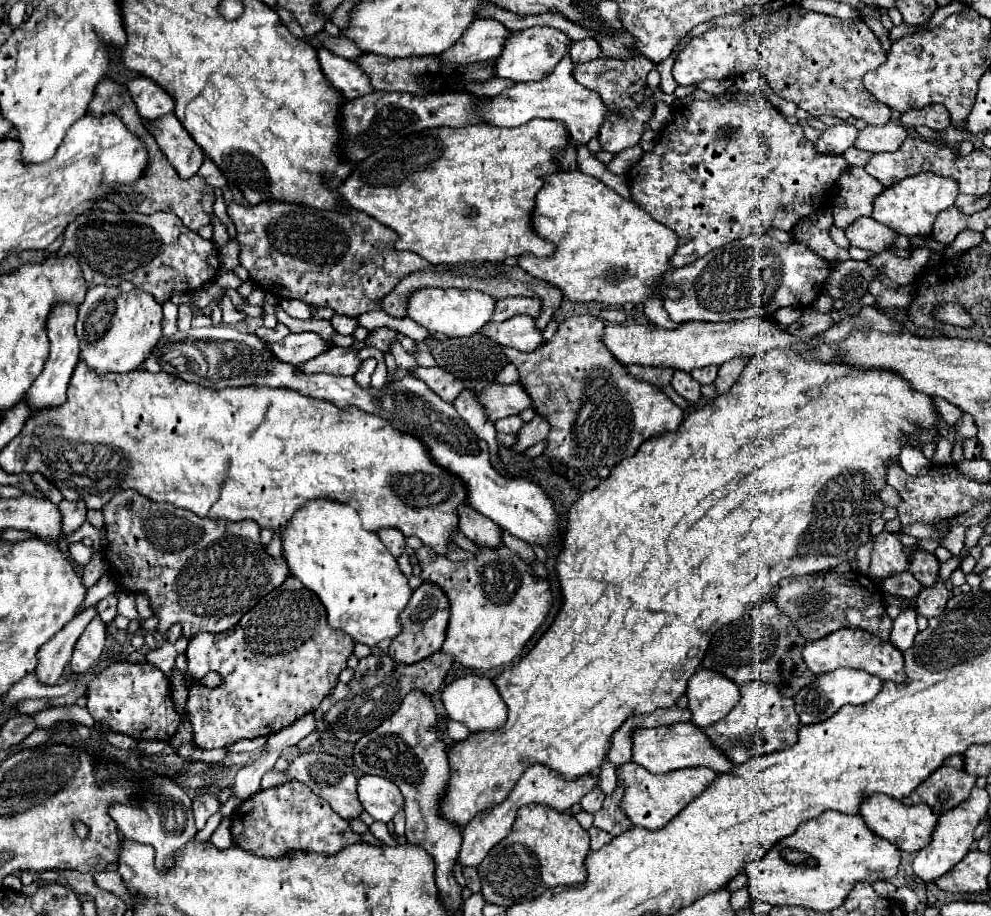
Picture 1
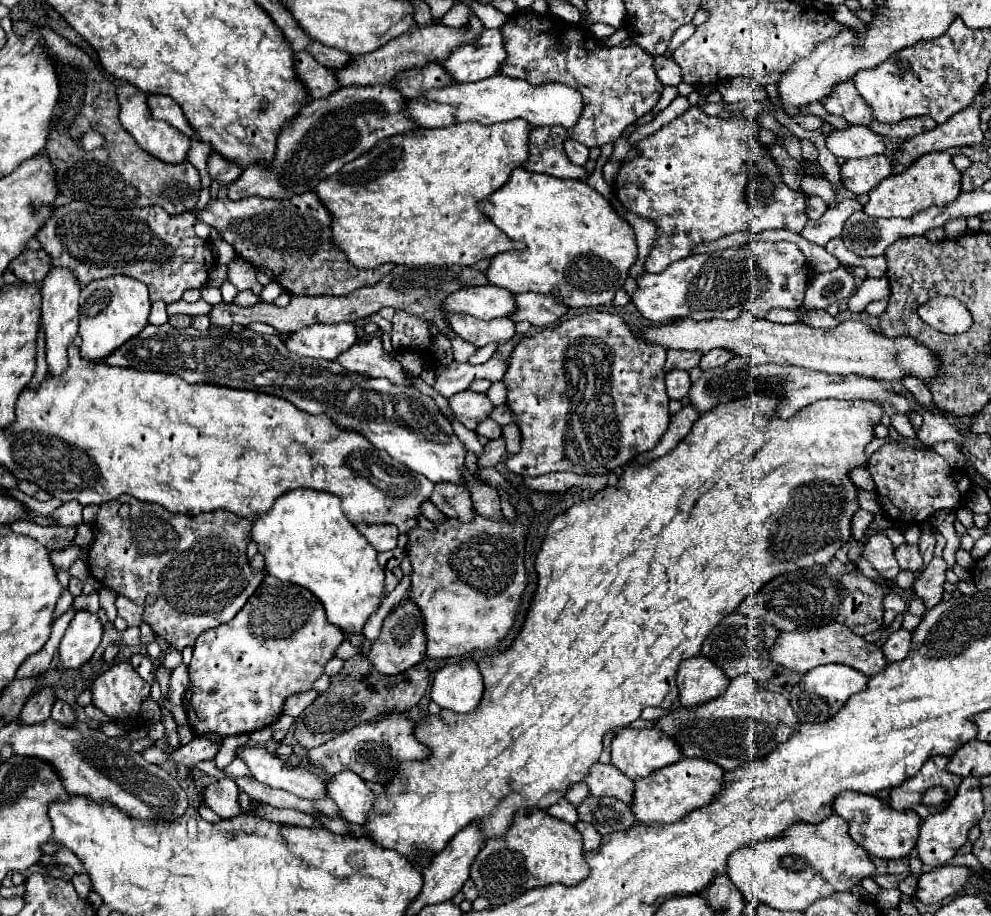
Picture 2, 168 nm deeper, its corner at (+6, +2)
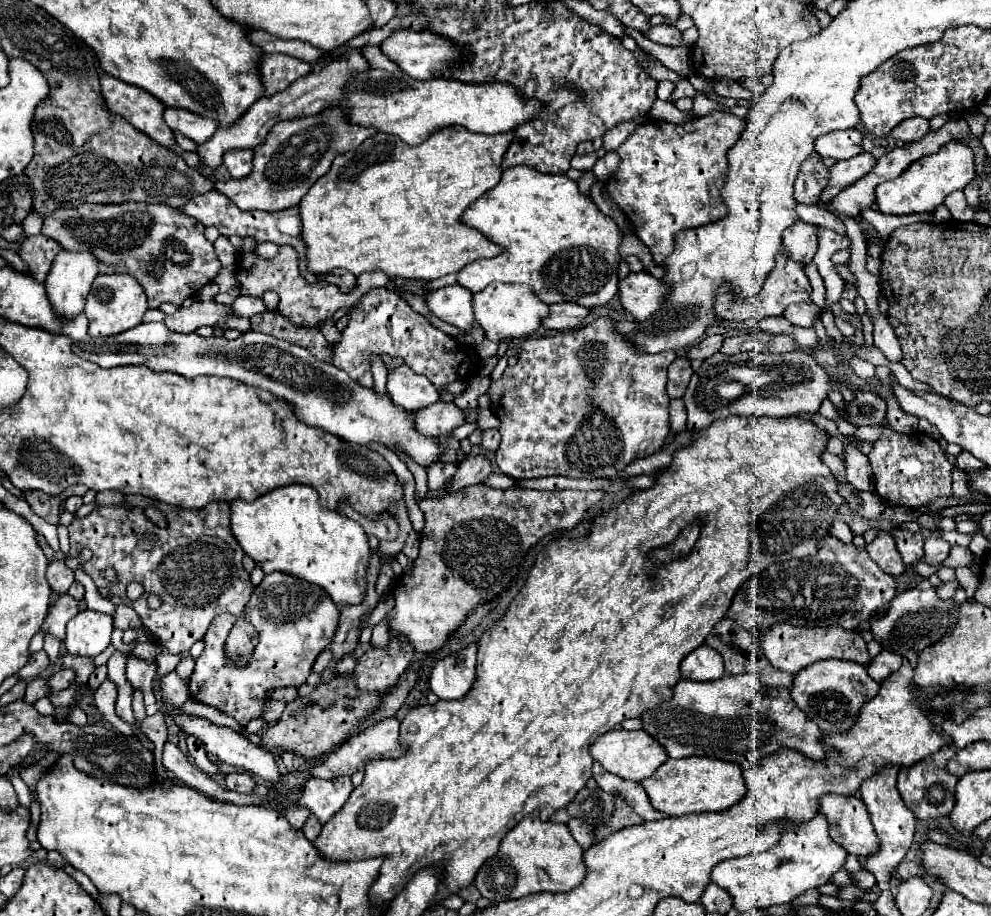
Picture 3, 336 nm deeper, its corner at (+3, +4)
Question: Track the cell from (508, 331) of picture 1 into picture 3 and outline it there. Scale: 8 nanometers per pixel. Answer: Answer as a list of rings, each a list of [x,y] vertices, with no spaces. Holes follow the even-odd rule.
[[[452,284],[452,286],[444,286],[440,290],[434,290],[426,298],[426,302],[428,302],[428,308],[440,320],[470,334],[472,324],[474,324],[470,298],[472,298],[472,292],[468,288],[462,288],[460,284]]]

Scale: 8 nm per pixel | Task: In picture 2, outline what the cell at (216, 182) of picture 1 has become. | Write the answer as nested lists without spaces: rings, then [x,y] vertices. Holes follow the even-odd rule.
[[[211,152],[209,156],[209,174],[213,180],[217,180],[219,184],[231,184],[241,176],[241,168],[239,164],[231,164],[231,160],[223,160],[223,156],[219,156],[217,152]]]

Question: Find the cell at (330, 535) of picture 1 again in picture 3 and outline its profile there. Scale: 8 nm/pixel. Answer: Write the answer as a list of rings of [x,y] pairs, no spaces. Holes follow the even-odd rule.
[[[290,484],[254,502],[232,502],[230,508],[234,536],[266,574],[282,572],[312,582],[330,594],[338,610],[364,602],[372,556],[368,536],[358,522],[324,508],[314,488]]]

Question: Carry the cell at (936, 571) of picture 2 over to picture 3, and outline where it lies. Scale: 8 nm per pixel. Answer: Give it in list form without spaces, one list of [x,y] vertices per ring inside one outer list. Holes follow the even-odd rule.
[[[924,530],[924,538],[926,538],[924,562],[926,562],[926,564],[932,564],[932,566],[936,566],[936,568],[940,568],[940,566],[944,564],[944,560],[948,558],[950,544],[944,542],[944,540],[938,536],[938,530],[934,530],[934,532]]]

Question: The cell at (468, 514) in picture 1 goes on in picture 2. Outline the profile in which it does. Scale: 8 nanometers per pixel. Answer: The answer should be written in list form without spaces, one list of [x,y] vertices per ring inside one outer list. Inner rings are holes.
[[[435,484],[431,502],[449,518],[467,522],[473,516],[473,502],[469,498],[469,492],[459,484]]]

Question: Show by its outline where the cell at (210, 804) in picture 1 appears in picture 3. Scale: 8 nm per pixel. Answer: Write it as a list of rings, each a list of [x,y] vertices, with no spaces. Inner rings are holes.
[[[236,772],[236,774],[228,774],[226,776],[226,788],[228,790],[236,790],[236,792],[244,792],[244,794],[250,794],[254,790],[256,782],[252,780],[252,776],[248,774],[242,774],[242,772]]]

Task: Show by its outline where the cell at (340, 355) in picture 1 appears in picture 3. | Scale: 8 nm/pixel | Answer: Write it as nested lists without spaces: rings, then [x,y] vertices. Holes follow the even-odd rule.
[[[406,364],[388,370],[386,390],[390,392],[392,402],[406,410],[420,410],[440,400],[436,386],[428,378],[414,374]]]

